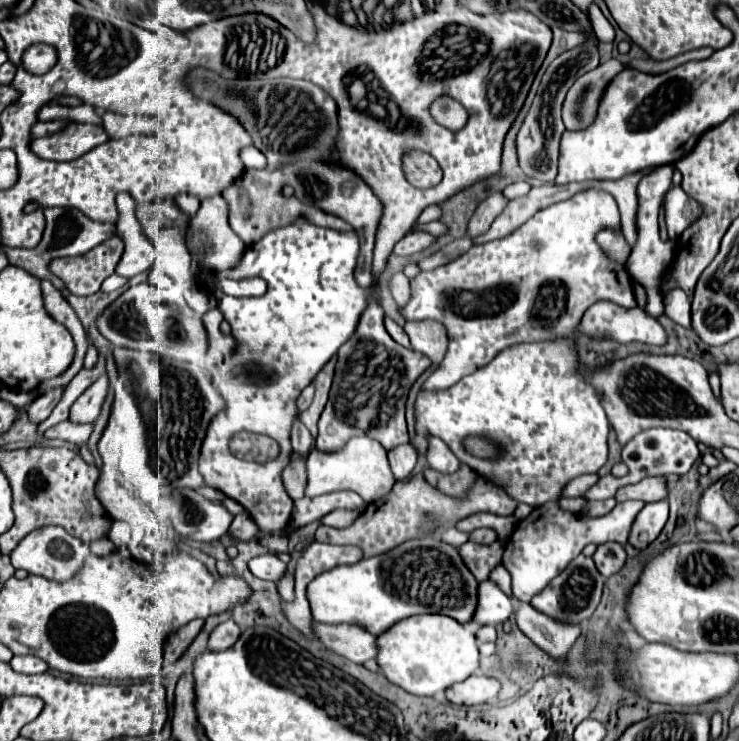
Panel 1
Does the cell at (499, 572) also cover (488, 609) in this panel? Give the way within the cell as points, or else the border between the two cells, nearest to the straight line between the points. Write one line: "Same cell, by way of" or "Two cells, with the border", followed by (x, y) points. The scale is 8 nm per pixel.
Two cells, with the border (490, 579), (494, 580), (499, 585), (499, 588), (501, 588), (501, 590), (503, 590), (503, 592), (507, 596), (510, 596), (510, 598), (513, 599)

